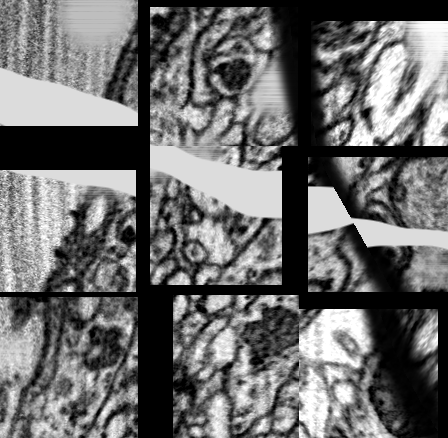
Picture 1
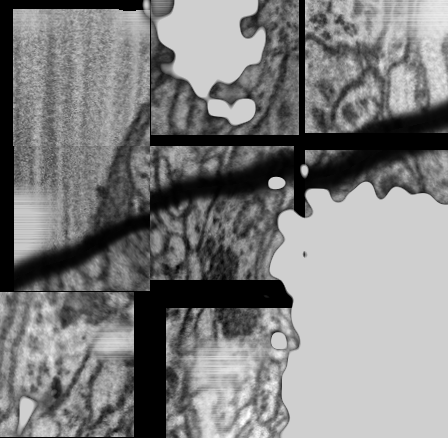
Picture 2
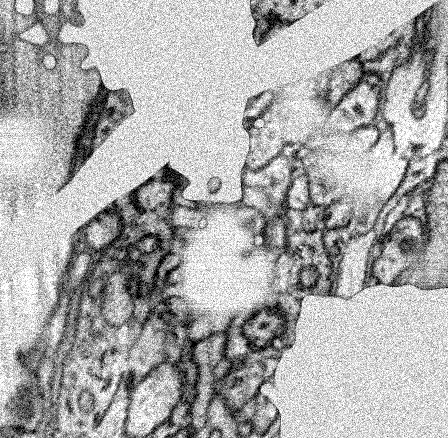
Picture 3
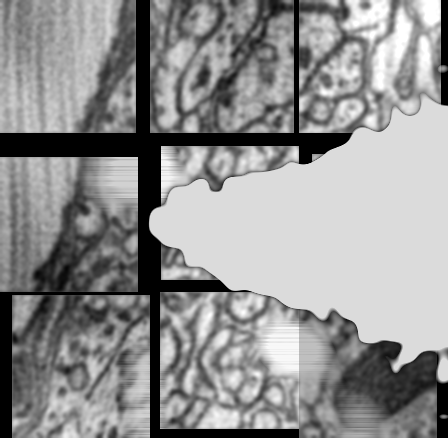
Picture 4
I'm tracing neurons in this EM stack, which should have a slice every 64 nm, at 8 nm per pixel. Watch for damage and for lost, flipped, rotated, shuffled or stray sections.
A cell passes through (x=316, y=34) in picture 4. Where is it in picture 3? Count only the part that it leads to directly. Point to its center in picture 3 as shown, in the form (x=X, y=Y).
(x=315, y=89)

